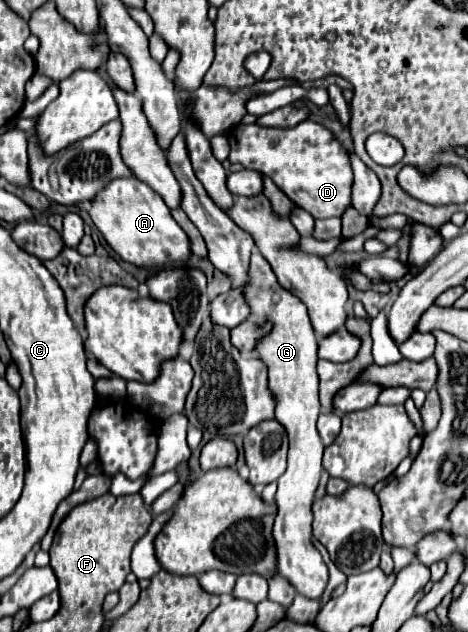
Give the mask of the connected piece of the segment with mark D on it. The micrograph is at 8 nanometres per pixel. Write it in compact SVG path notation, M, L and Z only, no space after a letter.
M305 119L291 129L261 127L256 123L239 124L228 133L231 163L241 163L247 169L261 171L271 177L275 185L313 219L341 217L349 207L351 165L341 143L319 123Z

